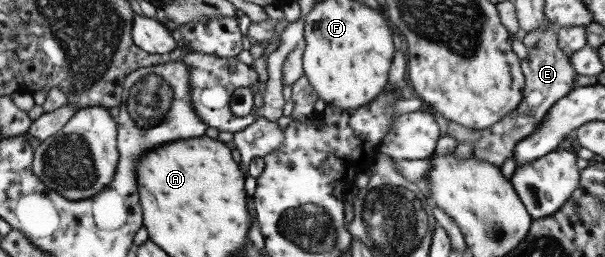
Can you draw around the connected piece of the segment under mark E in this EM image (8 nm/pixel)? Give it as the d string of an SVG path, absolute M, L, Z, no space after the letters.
M549 20L545 22L545 30L539 33L536 44L528 48L527 59L520 61L520 70L524 77L522 99L513 111L496 121L491 127L479 131L472 130L461 124L450 121L447 124L447 136L453 137L459 142L469 142L473 158L483 160L499 167L507 157L512 157L515 143L519 143L523 137L531 135L539 123L543 121L547 109L552 103L565 97L576 87L573 77L576 73L569 62L570 55L560 51L557 43L556 30L553 30Z

